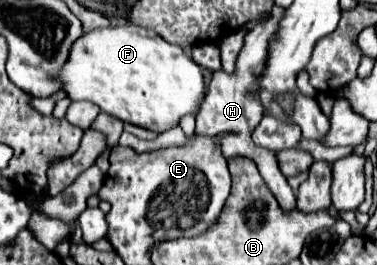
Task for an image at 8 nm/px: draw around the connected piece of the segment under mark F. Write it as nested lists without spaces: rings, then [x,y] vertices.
[[[134,25],[94,29],[78,37],[68,53],[66,63],[56,73],[68,99],[90,101],[98,105],[104,113],[118,117],[120,121],[134,123],[152,131],[166,131],[178,125],[178,119],[186,113],[196,113],[198,103],[202,103],[204,77],[200,65],[196,65],[180,45],[164,41],[156,31],[148,31]]]

